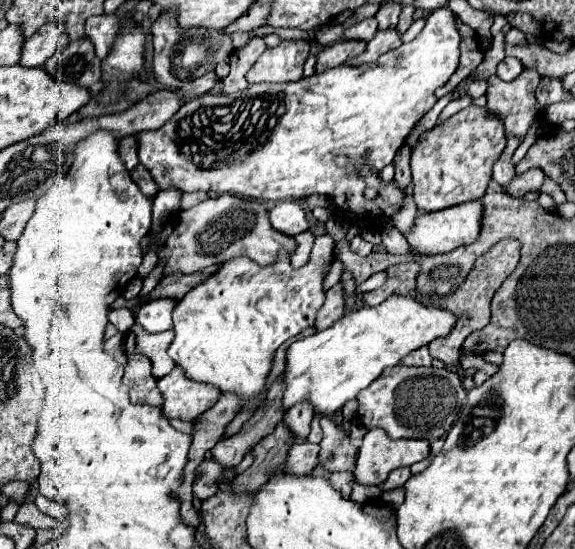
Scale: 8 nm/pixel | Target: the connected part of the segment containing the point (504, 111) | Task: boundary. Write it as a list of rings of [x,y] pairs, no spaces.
[[[525,68],[511,82],[489,78],[487,108],[501,118],[505,132],[513,134],[519,142],[525,140],[531,124],[539,116],[535,100],[535,88],[539,86],[539,80],[539,72],[531,68]]]

